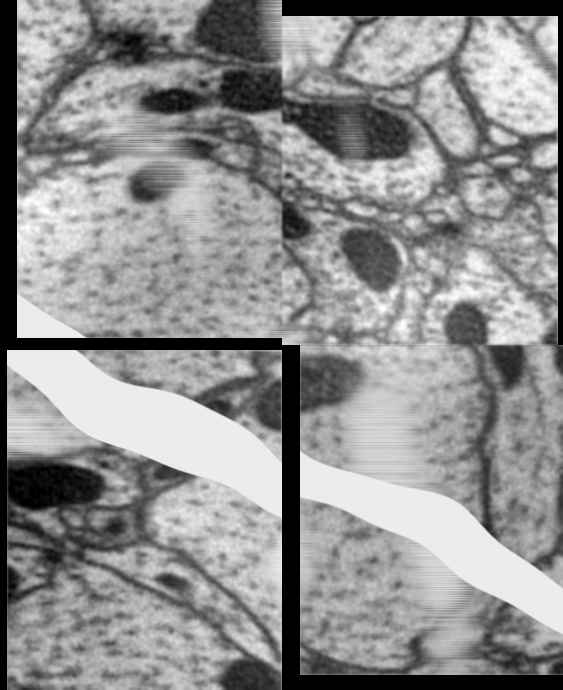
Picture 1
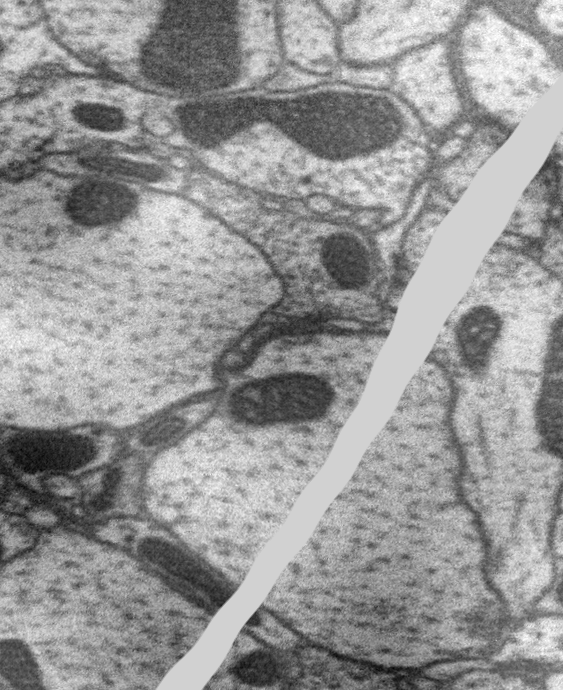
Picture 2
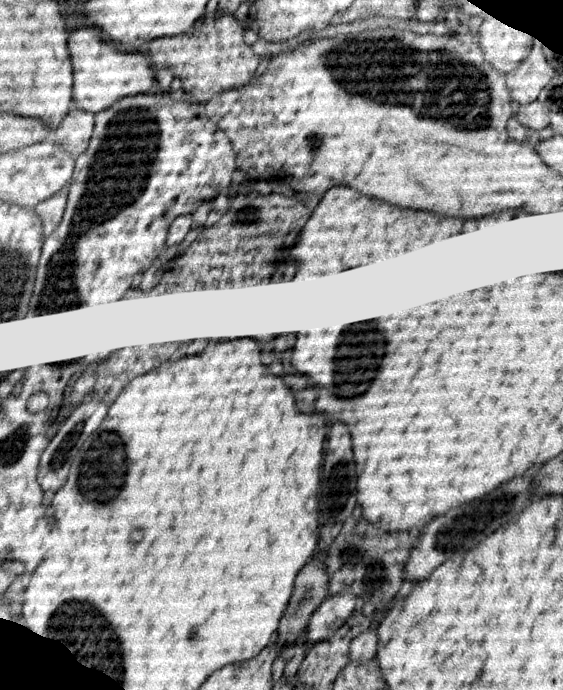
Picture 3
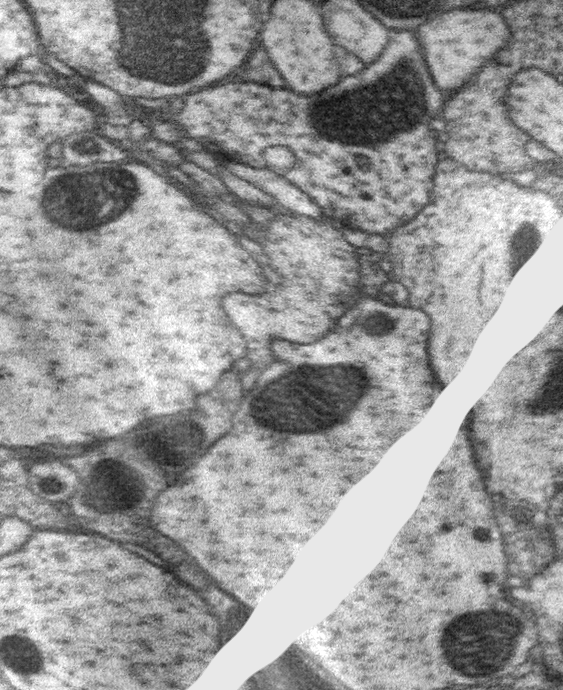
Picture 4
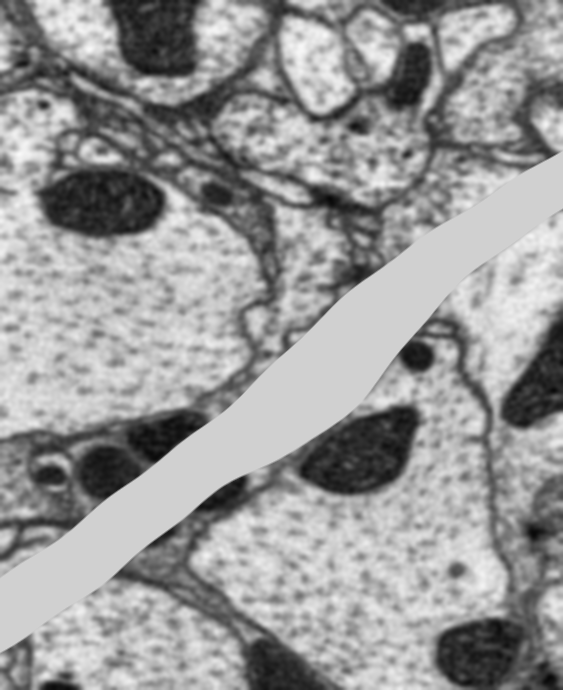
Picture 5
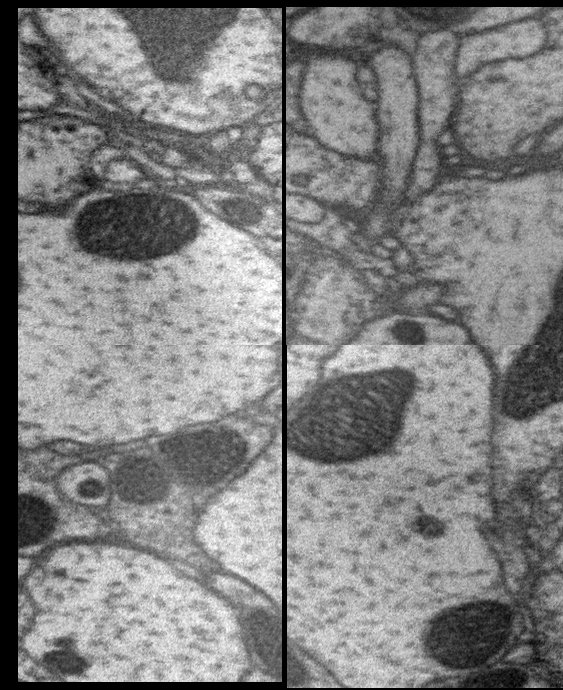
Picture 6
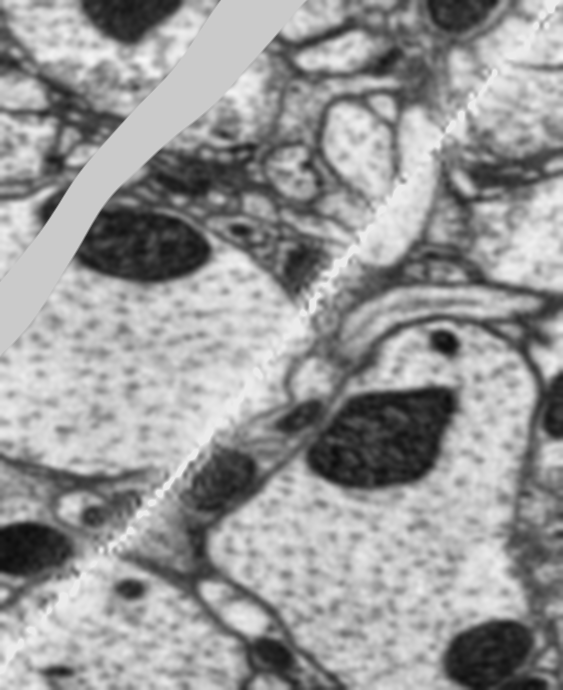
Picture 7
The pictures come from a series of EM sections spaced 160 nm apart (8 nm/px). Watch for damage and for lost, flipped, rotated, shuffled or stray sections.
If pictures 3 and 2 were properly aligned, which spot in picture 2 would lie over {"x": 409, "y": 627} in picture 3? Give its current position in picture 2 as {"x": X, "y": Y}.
{"x": 70, "y": 554}

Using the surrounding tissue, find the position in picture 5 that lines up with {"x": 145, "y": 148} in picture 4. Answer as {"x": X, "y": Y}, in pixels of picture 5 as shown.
{"x": 160, "y": 155}

